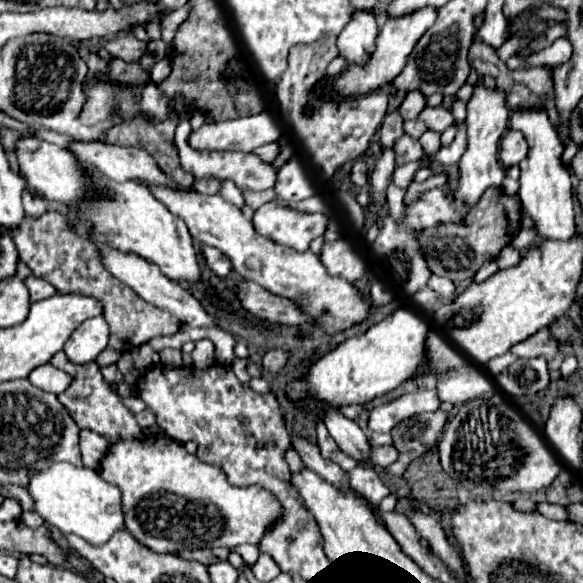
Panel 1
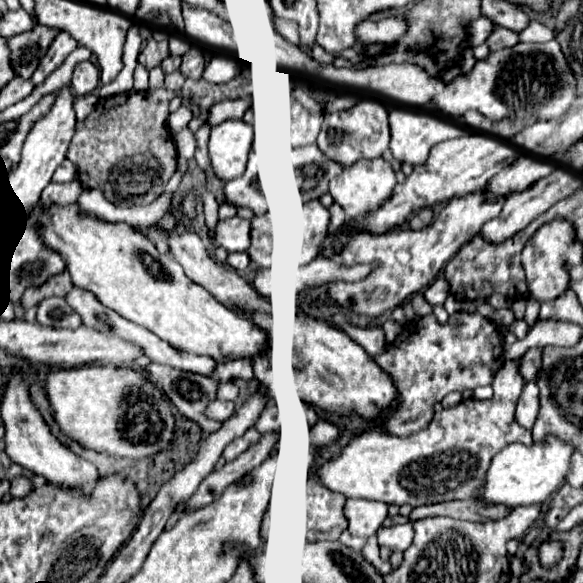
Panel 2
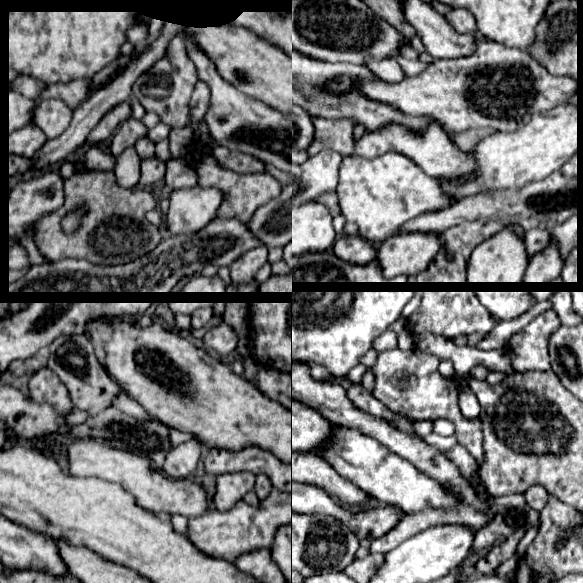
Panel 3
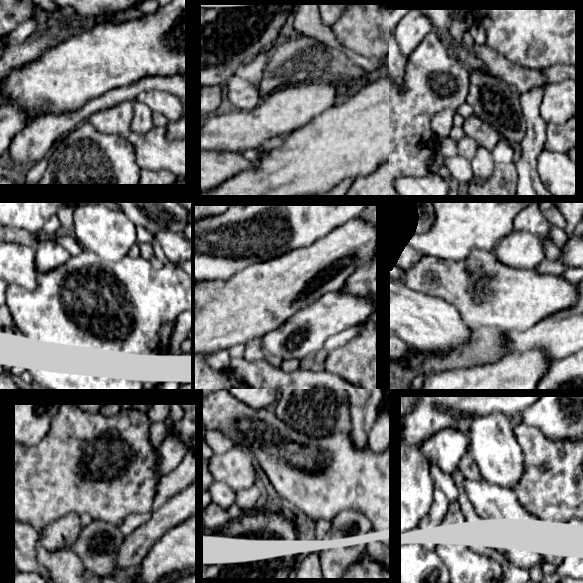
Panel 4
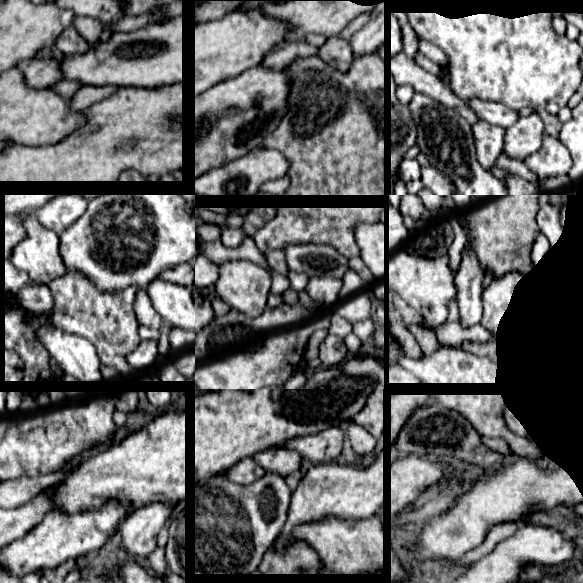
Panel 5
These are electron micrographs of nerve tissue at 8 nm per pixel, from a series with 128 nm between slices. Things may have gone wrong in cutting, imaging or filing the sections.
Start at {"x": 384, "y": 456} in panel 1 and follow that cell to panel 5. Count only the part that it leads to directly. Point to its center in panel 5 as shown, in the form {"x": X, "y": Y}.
{"x": 364, "y": 442}

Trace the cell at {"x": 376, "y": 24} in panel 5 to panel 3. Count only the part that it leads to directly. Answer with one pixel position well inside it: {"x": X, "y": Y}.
{"x": 234, "y": 121}

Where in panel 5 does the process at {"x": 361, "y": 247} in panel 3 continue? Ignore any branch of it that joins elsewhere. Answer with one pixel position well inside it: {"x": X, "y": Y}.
{"x": 196, "y": 314}

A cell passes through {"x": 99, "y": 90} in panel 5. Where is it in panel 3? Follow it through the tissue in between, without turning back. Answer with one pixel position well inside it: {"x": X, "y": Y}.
{"x": 387, "y": 71}

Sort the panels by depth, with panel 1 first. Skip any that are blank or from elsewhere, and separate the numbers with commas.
1, 2, 3, 4, 5

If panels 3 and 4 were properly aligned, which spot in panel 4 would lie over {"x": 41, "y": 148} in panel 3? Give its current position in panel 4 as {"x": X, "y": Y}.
{"x": 568, "y": 140}

